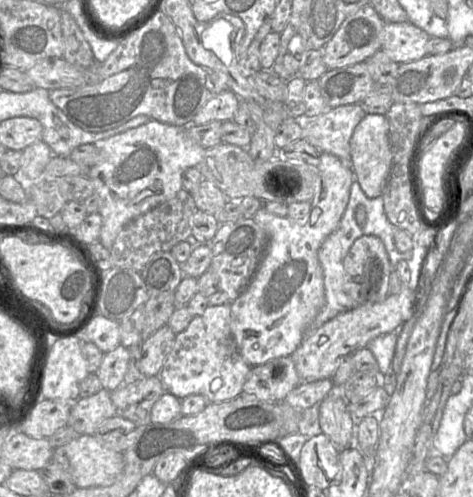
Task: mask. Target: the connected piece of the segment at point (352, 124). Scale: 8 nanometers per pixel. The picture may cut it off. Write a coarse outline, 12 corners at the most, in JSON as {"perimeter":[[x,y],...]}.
{"perimeter":[[341,105],[294,118],[302,139],[352,169],[350,139],[367,113]]}

